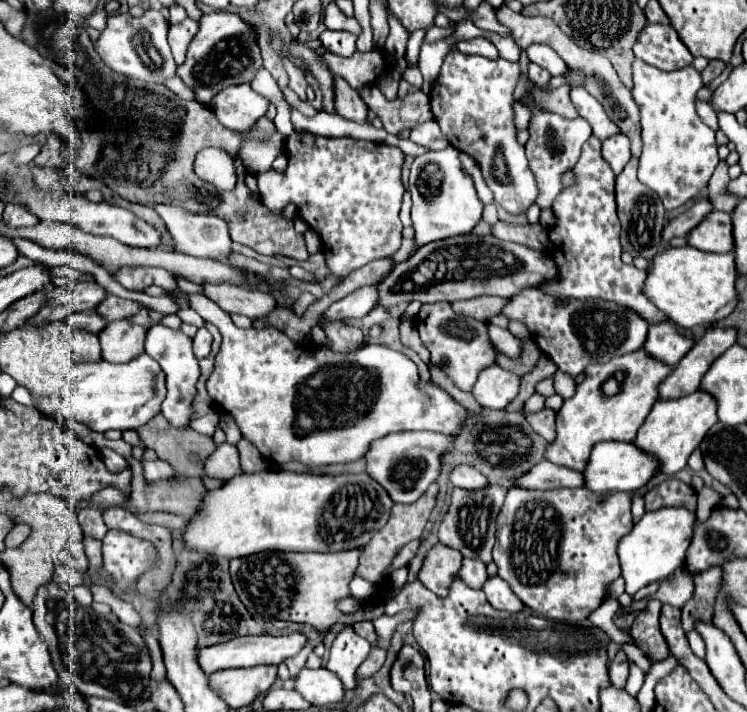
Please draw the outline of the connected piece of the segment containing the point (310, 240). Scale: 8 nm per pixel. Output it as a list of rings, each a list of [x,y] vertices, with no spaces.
[[[307,229],[305,231],[305,241],[307,241],[309,255],[315,255],[315,253],[321,251],[321,239],[319,239],[319,235],[313,229]]]

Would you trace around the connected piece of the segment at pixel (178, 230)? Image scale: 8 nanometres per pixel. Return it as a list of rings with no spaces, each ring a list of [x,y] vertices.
[[[163,203],[153,205],[153,209],[163,219],[167,231],[171,233],[173,241],[177,243],[177,251],[193,255],[193,257],[209,257],[209,259],[217,259],[217,261],[223,261],[231,255],[233,241],[229,237],[229,229],[227,229],[227,223],[223,219],[219,219],[215,215],[195,215],[195,213],[189,213],[181,207],[163,205]]]

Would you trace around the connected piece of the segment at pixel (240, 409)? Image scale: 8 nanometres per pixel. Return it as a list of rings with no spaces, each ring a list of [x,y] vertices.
[[[179,287],[167,293],[187,299],[191,309],[221,331],[223,343],[215,357],[215,369],[207,381],[207,391],[223,411],[235,417],[241,435],[249,439],[265,459],[277,463],[299,461],[311,469],[333,463],[349,463],[361,459],[365,451],[369,451],[369,443],[389,433],[427,429],[445,435],[459,435],[467,421],[465,409],[455,403],[445,389],[435,383],[423,383],[419,379],[417,365],[407,355],[387,345],[365,345],[351,353],[335,353],[325,347],[301,347],[275,327],[235,327],[231,317],[201,293],[185,293]]]

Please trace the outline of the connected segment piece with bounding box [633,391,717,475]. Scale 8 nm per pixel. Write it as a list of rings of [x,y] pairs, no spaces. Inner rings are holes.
[[[695,391],[691,395],[669,399],[669,401],[657,401],[647,415],[645,423],[641,425],[637,439],[633,441],[639,449],[657,455],[661,461],[661,473],[677,473],[687,465],[689,455],[699,447],[705,433],[717,423],[717,401],[713,395],[705,391]]]

